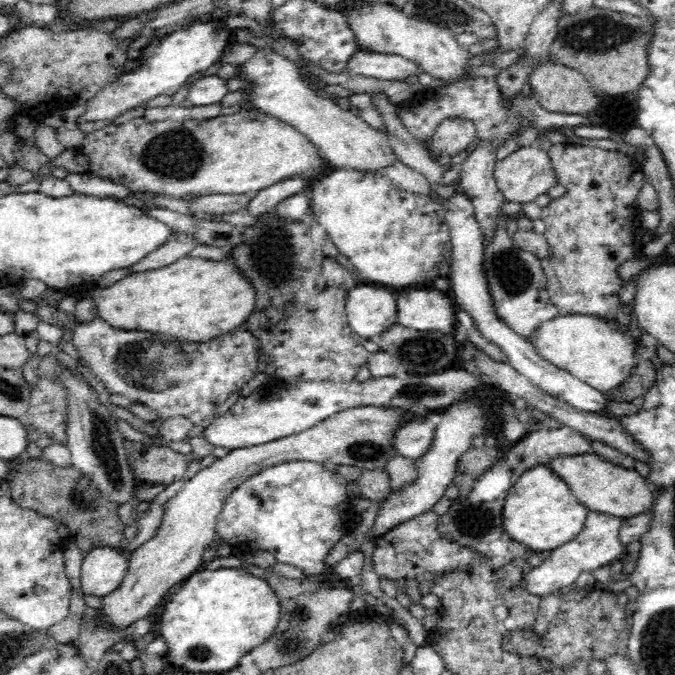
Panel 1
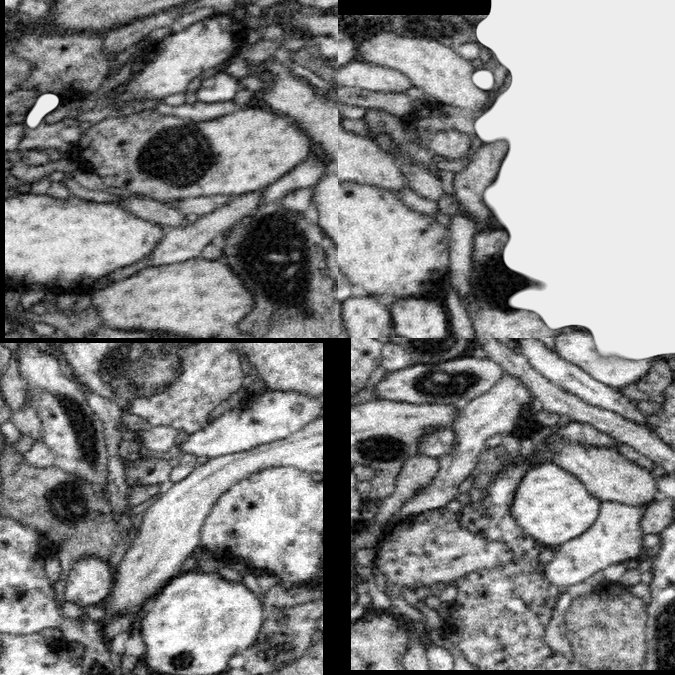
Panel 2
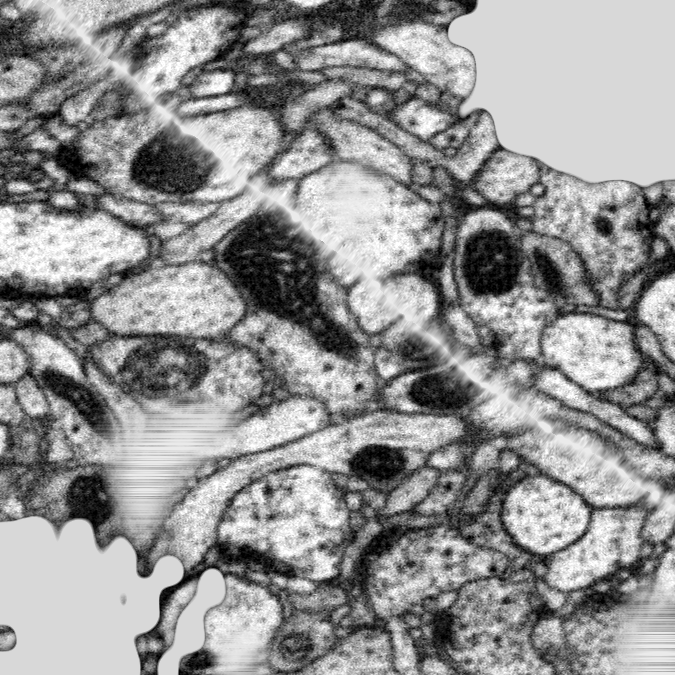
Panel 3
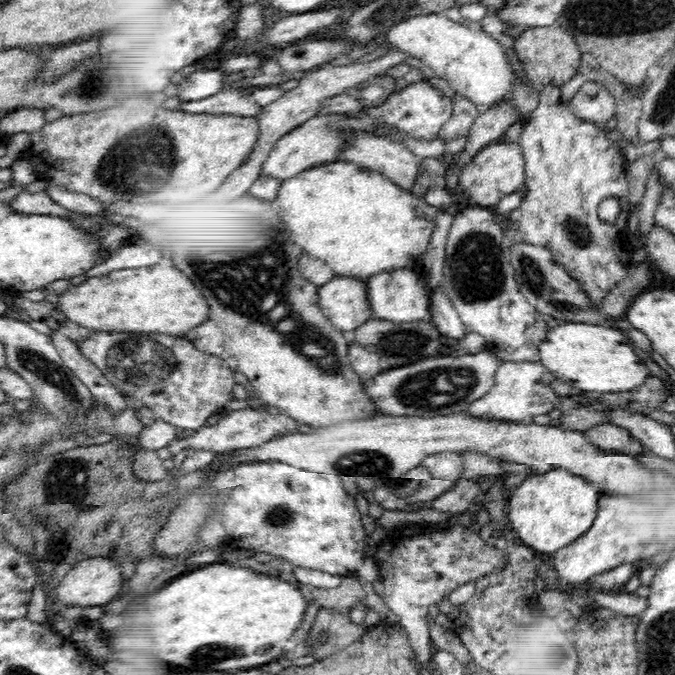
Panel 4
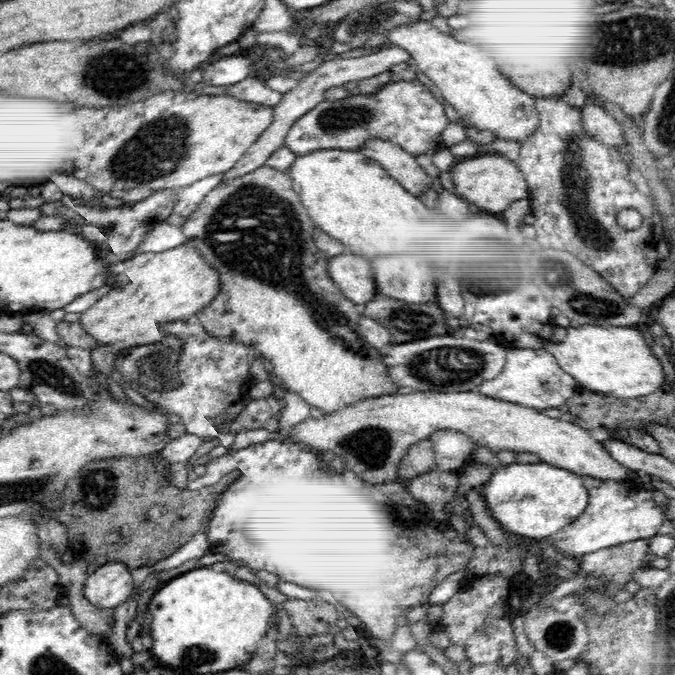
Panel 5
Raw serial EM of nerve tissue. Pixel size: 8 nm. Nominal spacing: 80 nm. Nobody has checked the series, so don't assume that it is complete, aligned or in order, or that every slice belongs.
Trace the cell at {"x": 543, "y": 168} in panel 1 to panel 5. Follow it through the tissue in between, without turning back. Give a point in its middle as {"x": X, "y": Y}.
{"x": 490, "y": 183}

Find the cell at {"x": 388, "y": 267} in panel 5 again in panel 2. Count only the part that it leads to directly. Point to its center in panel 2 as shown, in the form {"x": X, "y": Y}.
{"x": 419, "y": 320}

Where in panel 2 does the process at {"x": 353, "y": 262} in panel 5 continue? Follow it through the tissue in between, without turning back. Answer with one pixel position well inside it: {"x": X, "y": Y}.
{"x": 368, "y": 320}

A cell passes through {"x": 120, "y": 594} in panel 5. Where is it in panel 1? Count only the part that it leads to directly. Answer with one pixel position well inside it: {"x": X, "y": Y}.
{"x": 105, "y": 569}

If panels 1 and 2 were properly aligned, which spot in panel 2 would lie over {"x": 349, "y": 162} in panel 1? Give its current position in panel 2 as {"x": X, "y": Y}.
{"x": 348, "y": 177}

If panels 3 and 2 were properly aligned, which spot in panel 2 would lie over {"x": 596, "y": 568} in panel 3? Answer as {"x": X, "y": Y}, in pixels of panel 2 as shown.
{"x": 604, "y": 558}

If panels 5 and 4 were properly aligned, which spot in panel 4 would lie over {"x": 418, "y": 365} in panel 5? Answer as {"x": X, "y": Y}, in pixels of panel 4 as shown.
{"x": 414, "y": 389}

